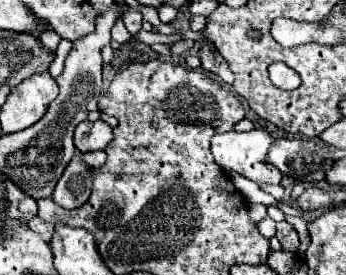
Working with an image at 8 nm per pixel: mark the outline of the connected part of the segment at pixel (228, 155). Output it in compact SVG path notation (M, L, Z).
M250 130L250 132L226 132L226 134L218 134L212 138L212 154L216 164L226 170L226 172L238 172L244 178L256 182L256 184L280 184L282 174L280 170L276 170L276 166L268 166L264 162L266 154L268 154L268 146L272 146L272 136L266 130Z

